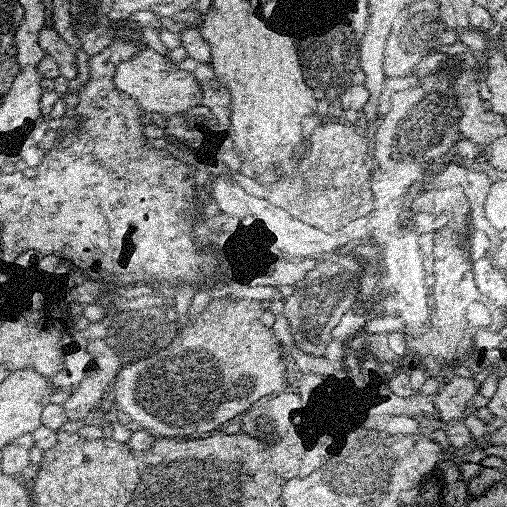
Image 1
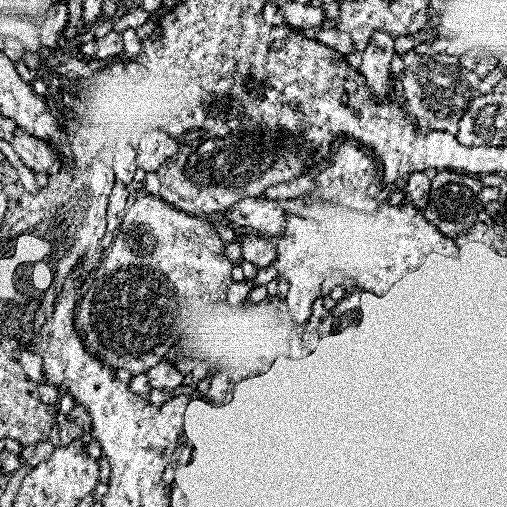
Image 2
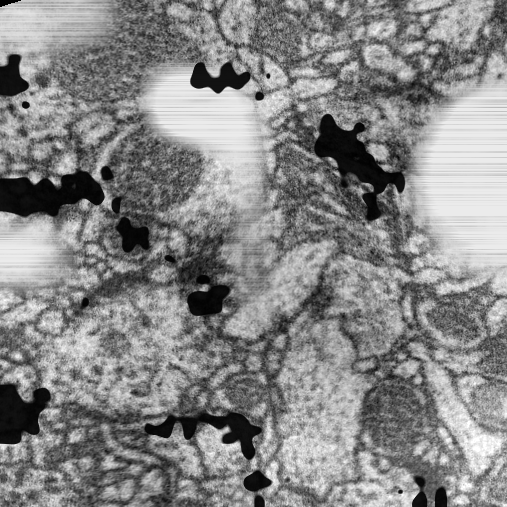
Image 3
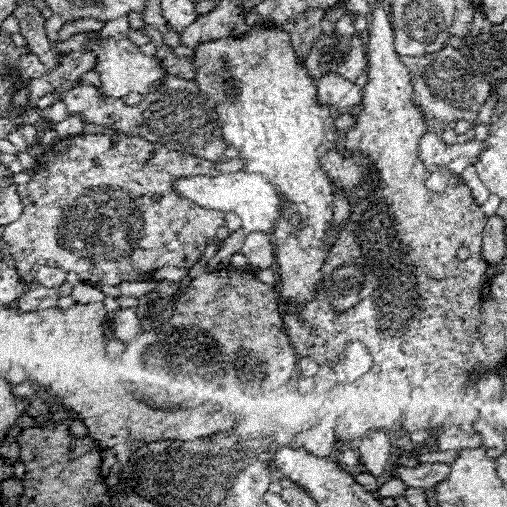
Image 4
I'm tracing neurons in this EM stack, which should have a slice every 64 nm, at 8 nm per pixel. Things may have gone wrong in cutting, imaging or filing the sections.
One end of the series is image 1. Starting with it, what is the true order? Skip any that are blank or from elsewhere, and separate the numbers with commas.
1, 3, 2, 4

